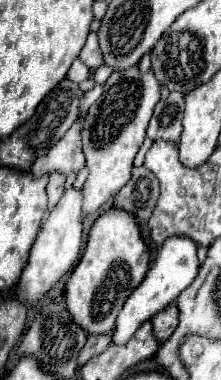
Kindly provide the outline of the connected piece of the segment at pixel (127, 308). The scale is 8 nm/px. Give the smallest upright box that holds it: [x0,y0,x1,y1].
[113,236,199,344]

